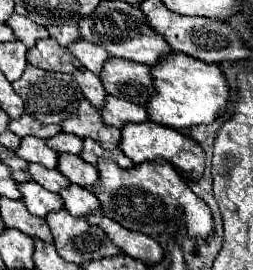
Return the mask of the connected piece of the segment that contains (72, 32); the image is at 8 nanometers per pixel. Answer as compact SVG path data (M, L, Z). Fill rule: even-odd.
M62 25L62 27L46 27L50 37L54 37L60 45L68 45L72 41L78 41L80 39L80 33L78 33L78 27L76 25Z

